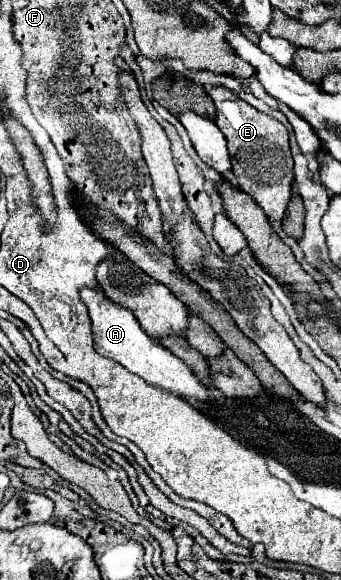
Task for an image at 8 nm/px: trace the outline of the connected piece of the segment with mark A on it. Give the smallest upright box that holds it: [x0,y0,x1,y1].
[79,287,209,403]

